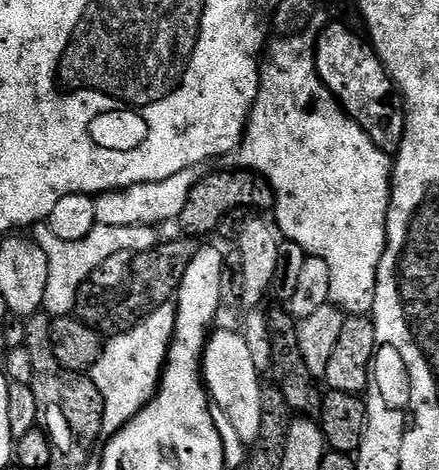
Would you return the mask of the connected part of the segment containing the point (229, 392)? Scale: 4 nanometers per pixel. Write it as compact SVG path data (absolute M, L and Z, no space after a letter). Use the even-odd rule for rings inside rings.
M212 331L207 338L207 348L203 352L203 382L212 403L225 412L241 442L246 446L254 444L257 434L261 434L261 394L264 381L259 381L261 369L249 354L247 339L238 331Z

